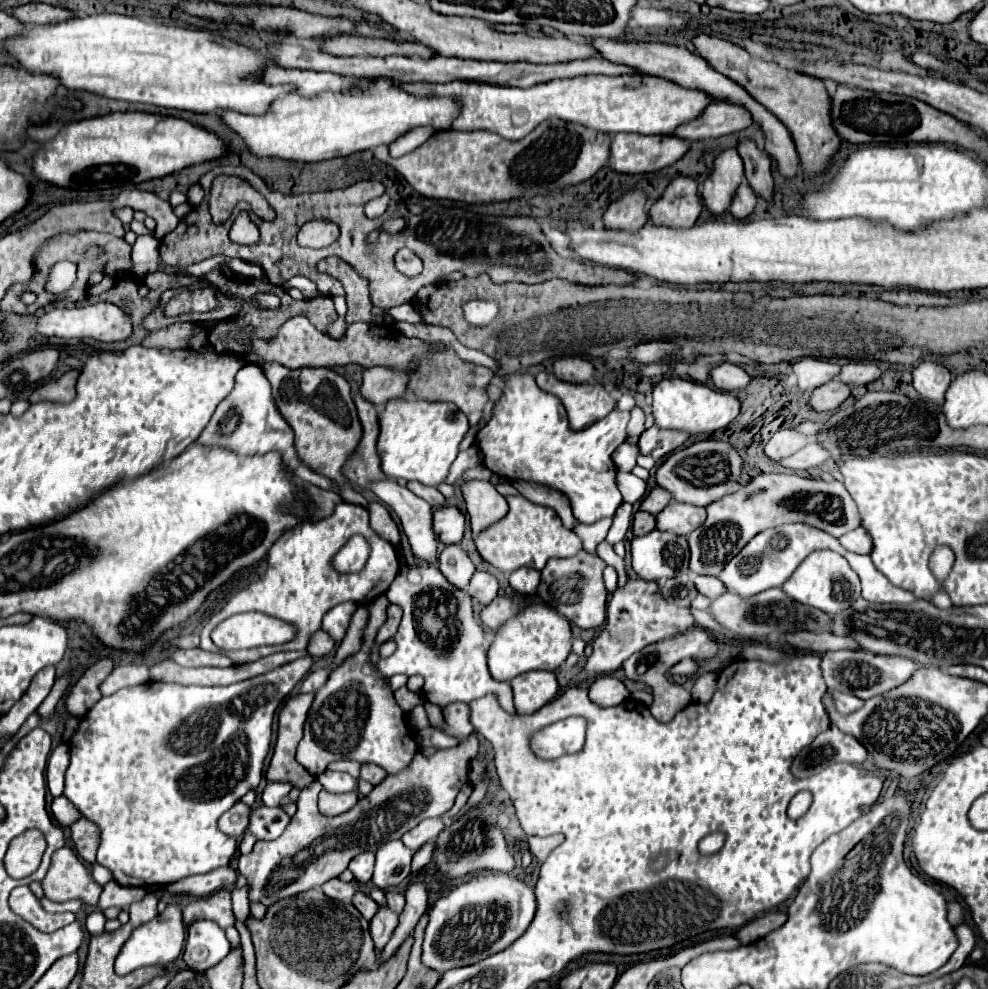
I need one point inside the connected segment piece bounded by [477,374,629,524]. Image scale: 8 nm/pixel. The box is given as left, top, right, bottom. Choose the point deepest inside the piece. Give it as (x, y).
(527, 438)

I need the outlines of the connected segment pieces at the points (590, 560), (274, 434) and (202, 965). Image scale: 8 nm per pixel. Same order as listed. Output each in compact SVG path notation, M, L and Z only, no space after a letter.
M585 550L577 552L573 558L551 558L541 570L541 584L537 594L545 604L563 614L569 622L579 628L599 628L607 616L607 590L603 584L605 562Z
M245 364L237 376L235 376L235 388L233 392L217 406L213 418L209 420L209 424L205 426L205 430L201 432L201 436L197 438L197 444L201 446L219 446L219 448L227 448L231 452L237 454L265 454L265 452L279 452L281 460L285 462L285 468L289 468L289 472L303 482L309 482L313 486L319 486L323 490L333 490L337 492L337 482L315 474L311 468L307 468L295 454L293 448L293 430L289 428L289 424L285 424L285 420L281 418L273 396L271 396L271 384L267 382L263 370L255 364Z
M199 920L187 928L183 960L195 972L205 972L229 954L225 930L213 920Z

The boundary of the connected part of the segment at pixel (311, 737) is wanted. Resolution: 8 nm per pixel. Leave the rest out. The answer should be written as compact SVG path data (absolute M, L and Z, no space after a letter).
M385 594L377 596L377 600L367 606L369 618L359 652L347 656L331 672L327 684L315 692L315 700L305 720L305 736L297 746L297 762L313 776L319 776L335 760L373 762L385 768L387 774L395 774L405 770L419 750L417 740L405 722L405 712L401 712L393 698L389 678L381 676L369 660L377 630L387 620L387 606L389 600Z

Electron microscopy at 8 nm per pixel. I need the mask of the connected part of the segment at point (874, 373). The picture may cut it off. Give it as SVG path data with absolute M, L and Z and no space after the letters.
M847 362L841 368L839 380L851 386L861 386L877 380L883 374L883 370L875 362Z

